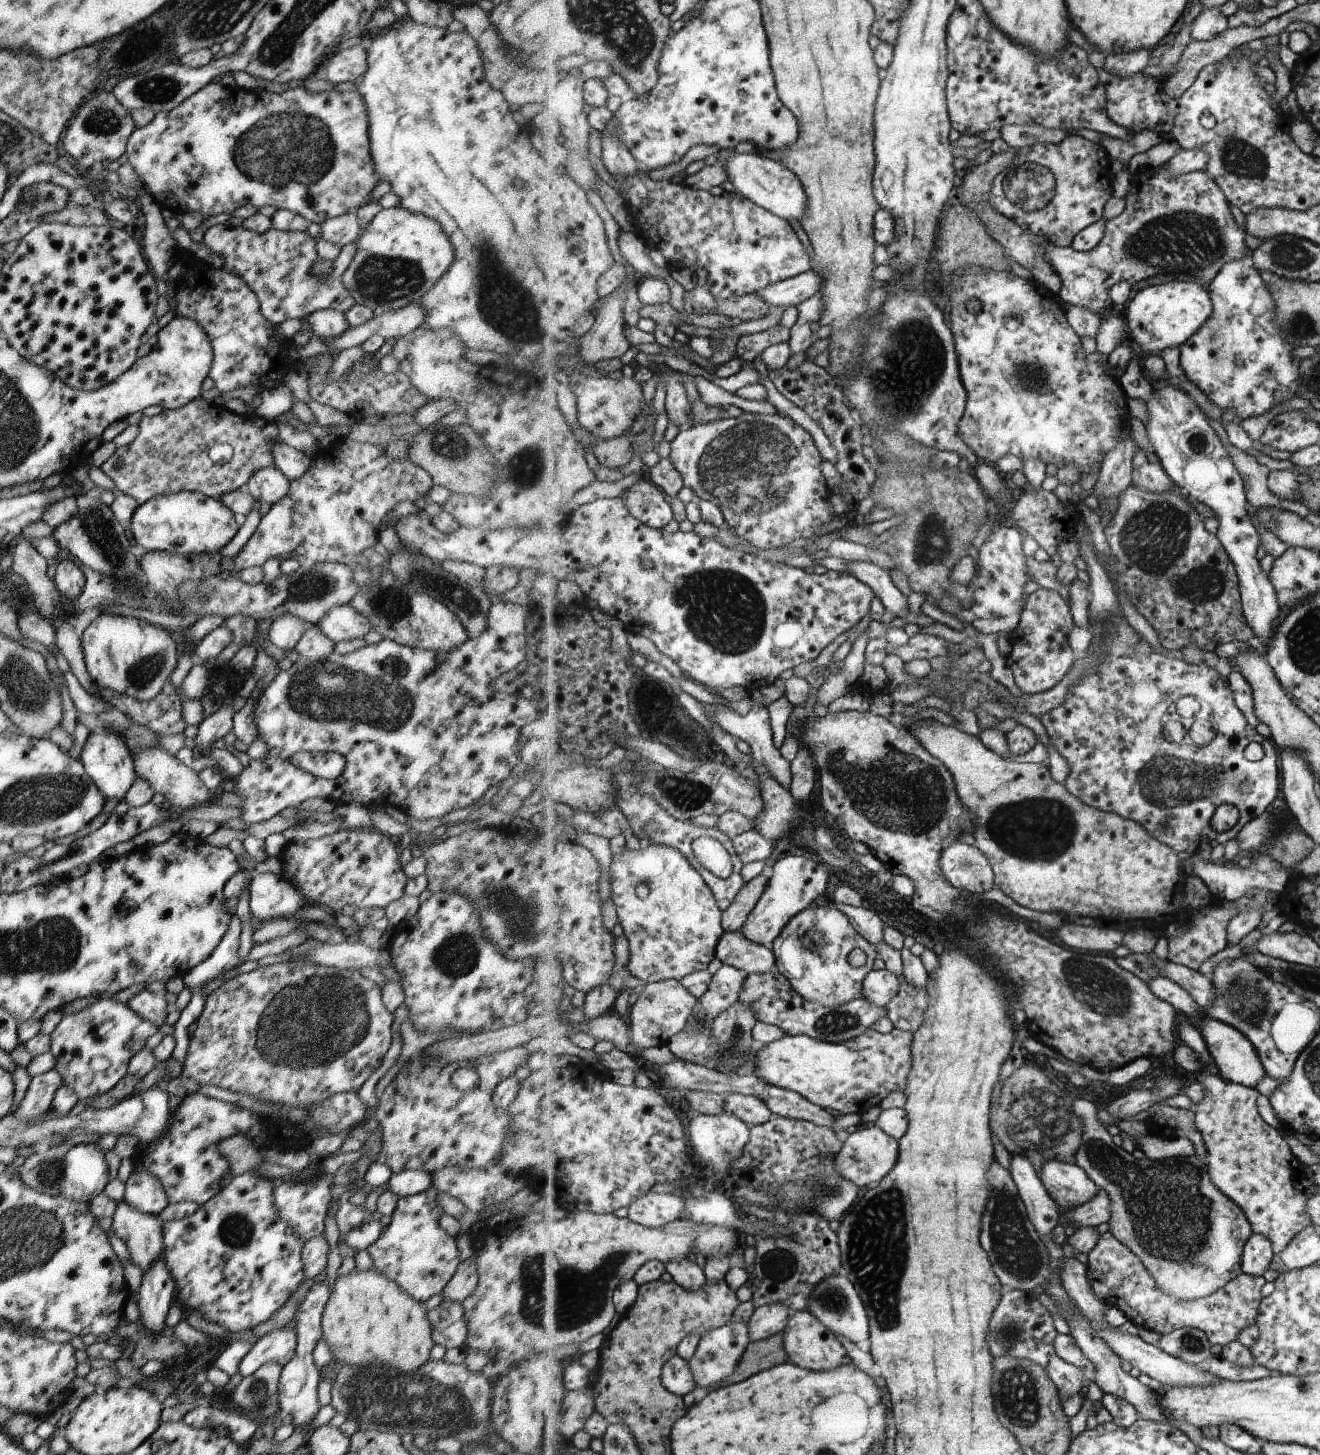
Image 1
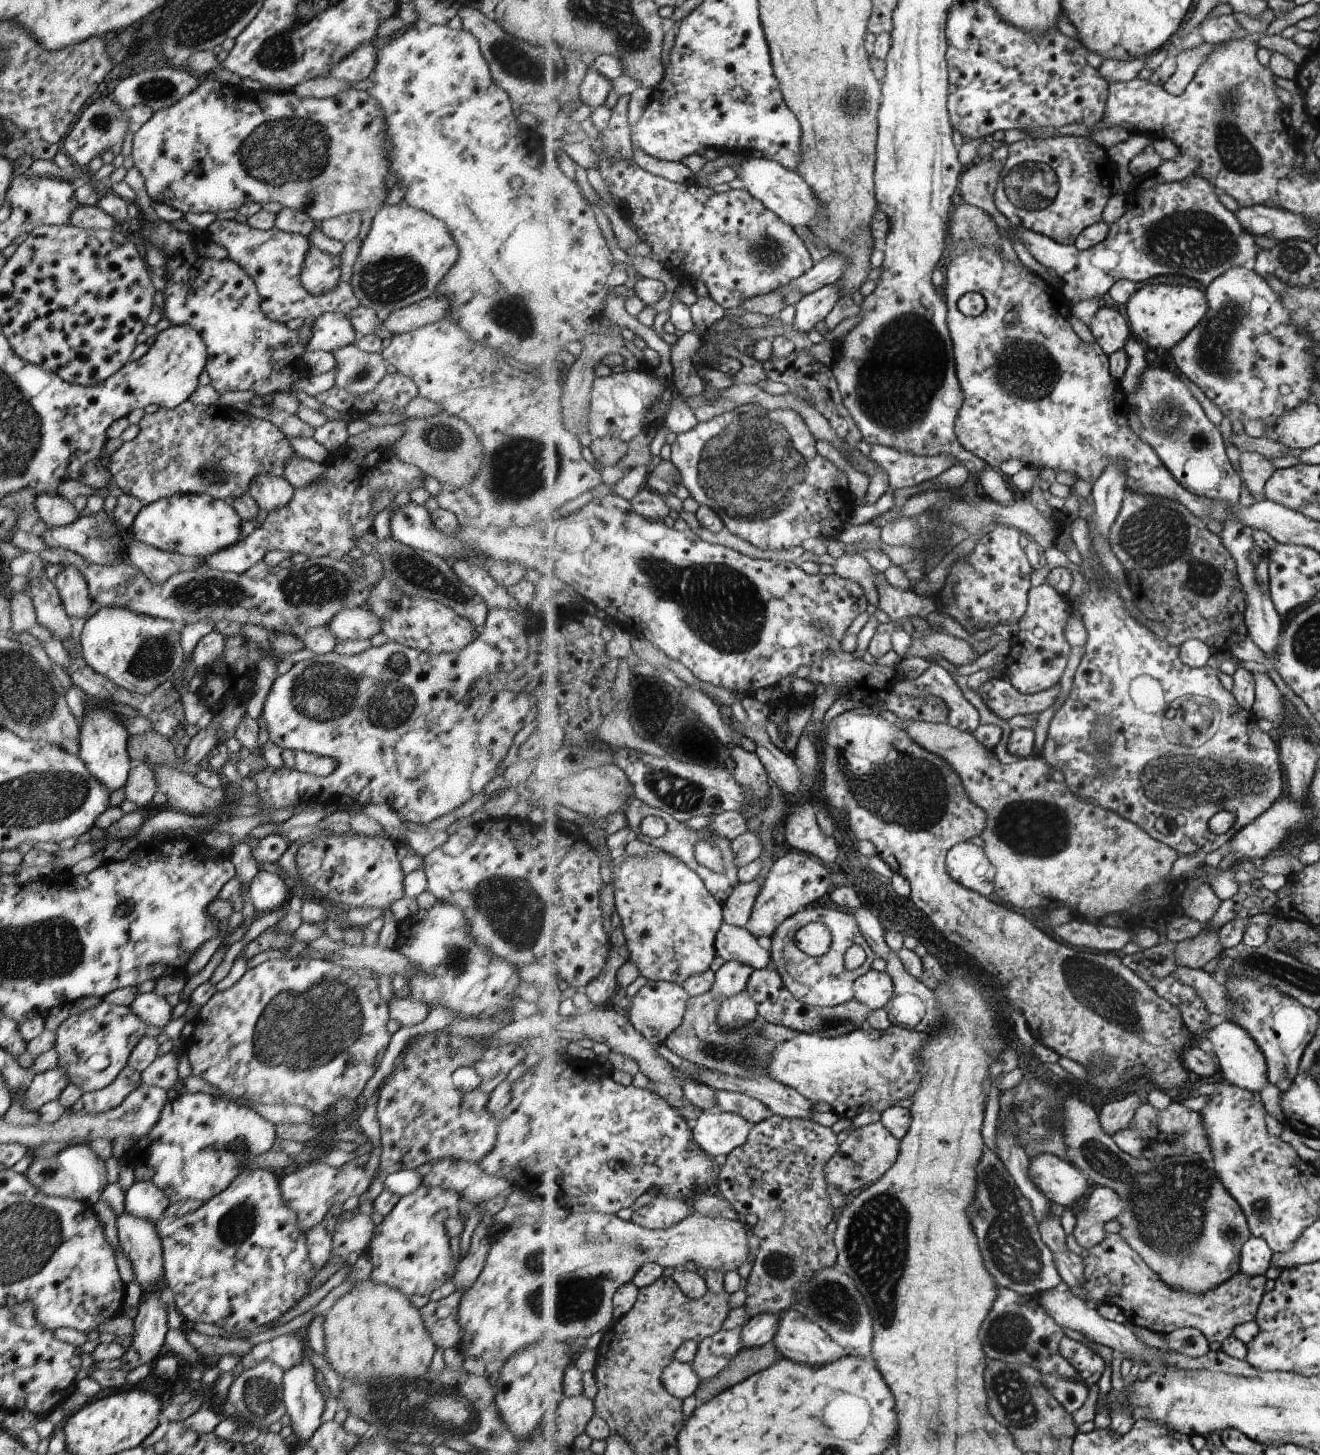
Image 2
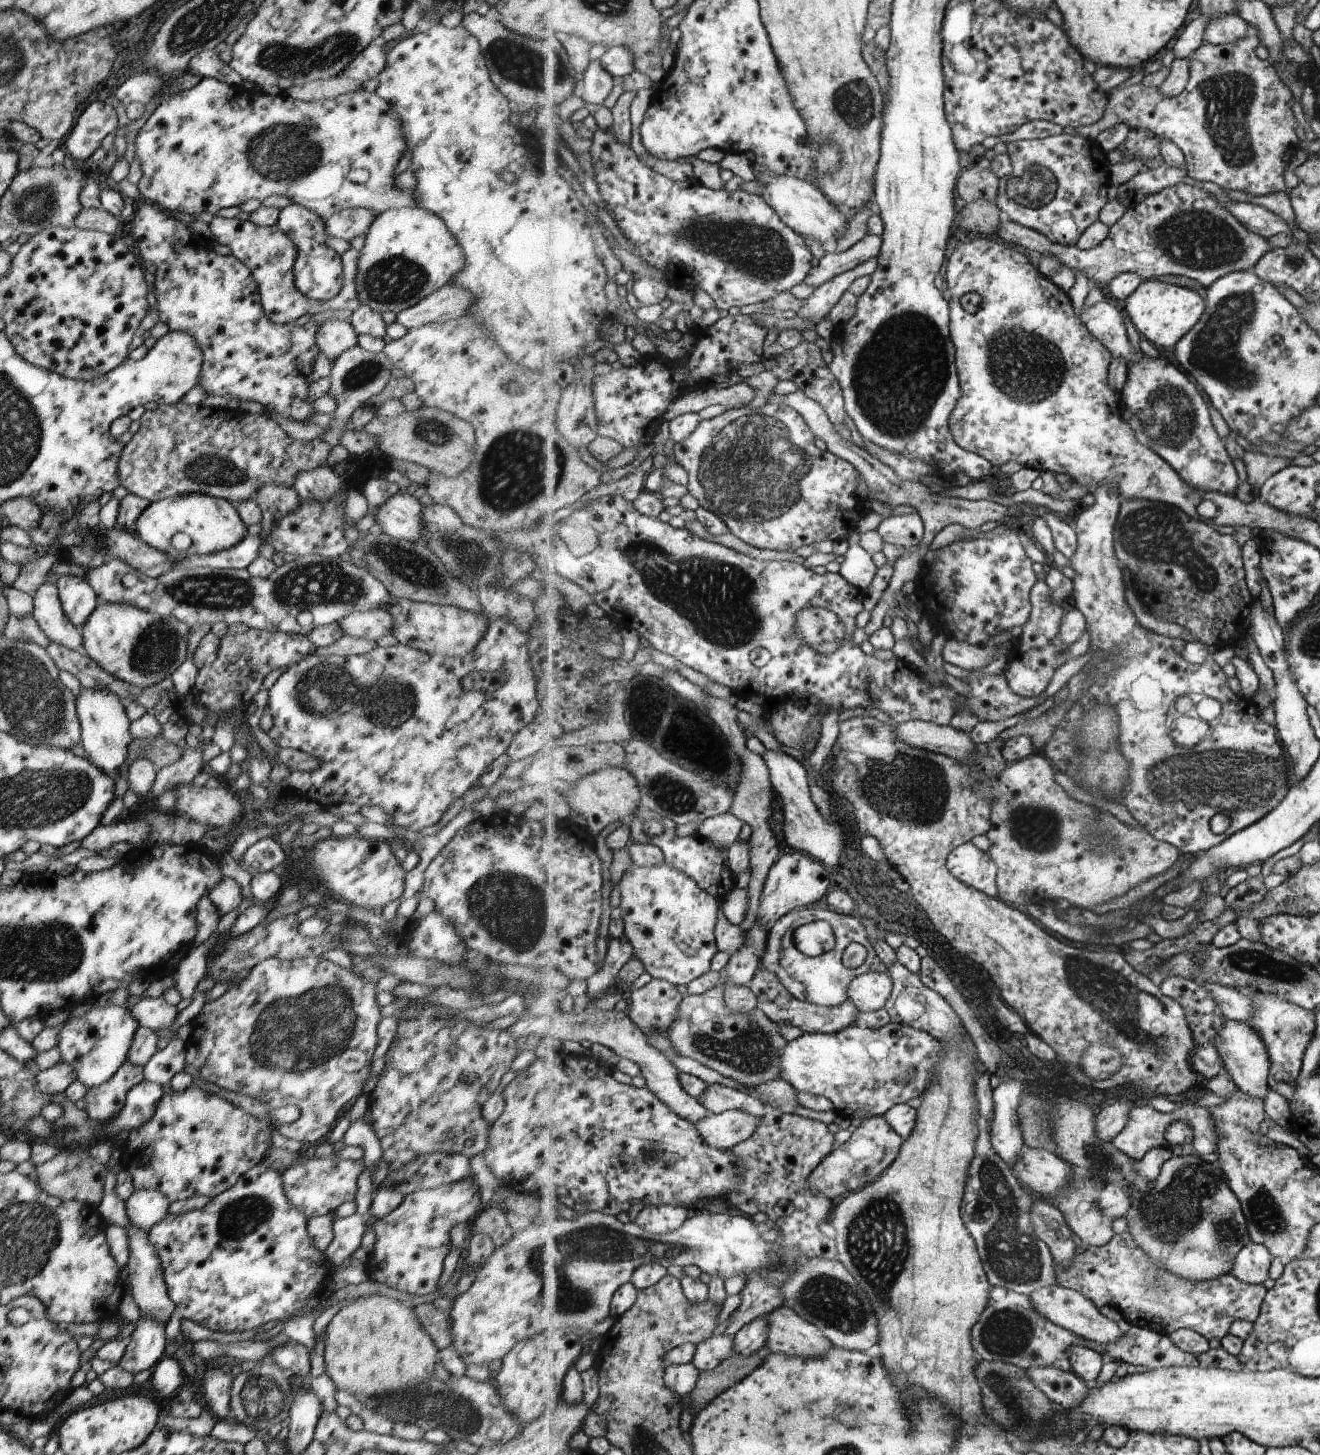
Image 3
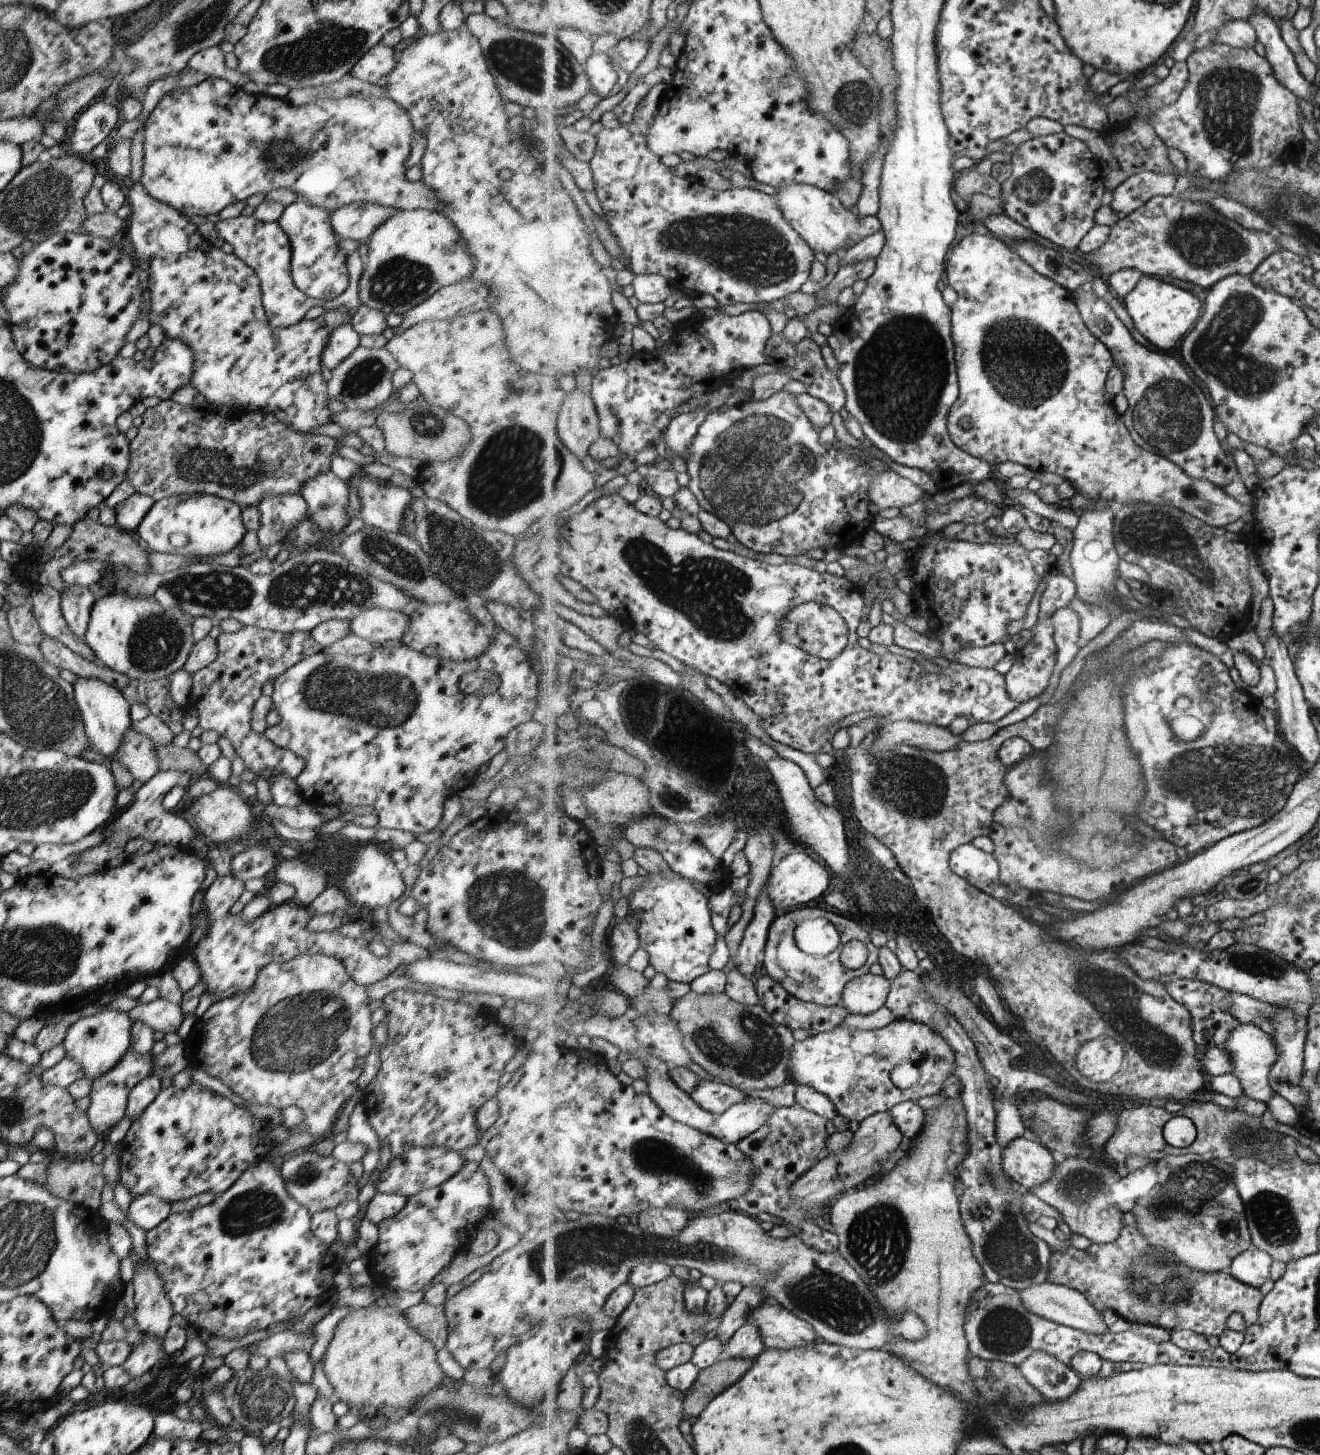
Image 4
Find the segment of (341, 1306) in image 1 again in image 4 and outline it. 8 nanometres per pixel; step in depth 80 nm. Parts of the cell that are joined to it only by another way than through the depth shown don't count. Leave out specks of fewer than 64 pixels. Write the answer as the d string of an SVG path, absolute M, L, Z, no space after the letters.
M376 1304L352 1310L334 1327L322 1358L322 1371L333 1389L332 1400L347 1405L349 1413L359 1421L364 1421L376 1430L391 1423L401 1421L413 1408L418 1408L421 1396L433 1394L444 1377L439 1364L435 1361L436 1348L432 1342L417 1334L404 1319L402 1312L394 1307L379 1308Z

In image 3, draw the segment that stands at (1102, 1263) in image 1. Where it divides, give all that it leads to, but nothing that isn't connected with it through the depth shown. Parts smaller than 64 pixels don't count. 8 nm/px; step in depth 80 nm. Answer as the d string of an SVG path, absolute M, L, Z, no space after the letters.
M1127 1228L1116 1234L1107 1245L1089 1246L1085 1251L1074 1254L1072 1265L1064 1270L1064 1266L1056 1266L1056 1282L1078 1291L1081 1291L1099 1308L1112 1306L1119 1310L1121 1315L1131 1324L1140 1327L1149 1327L1150 1330L1169 1336L1179 1329L1193 1329L1205 1338L1222 1339L1230 1333L1230 1328L1236 1320L1246 1320L1254 1323L1259 1317L1267 1294L1263 1285L1246 1283L1239 1280L1233 1273L1224 1274L1208 1281L1194 1281L1172 1273L1154 1261L1136 1242L1134 1234Z

